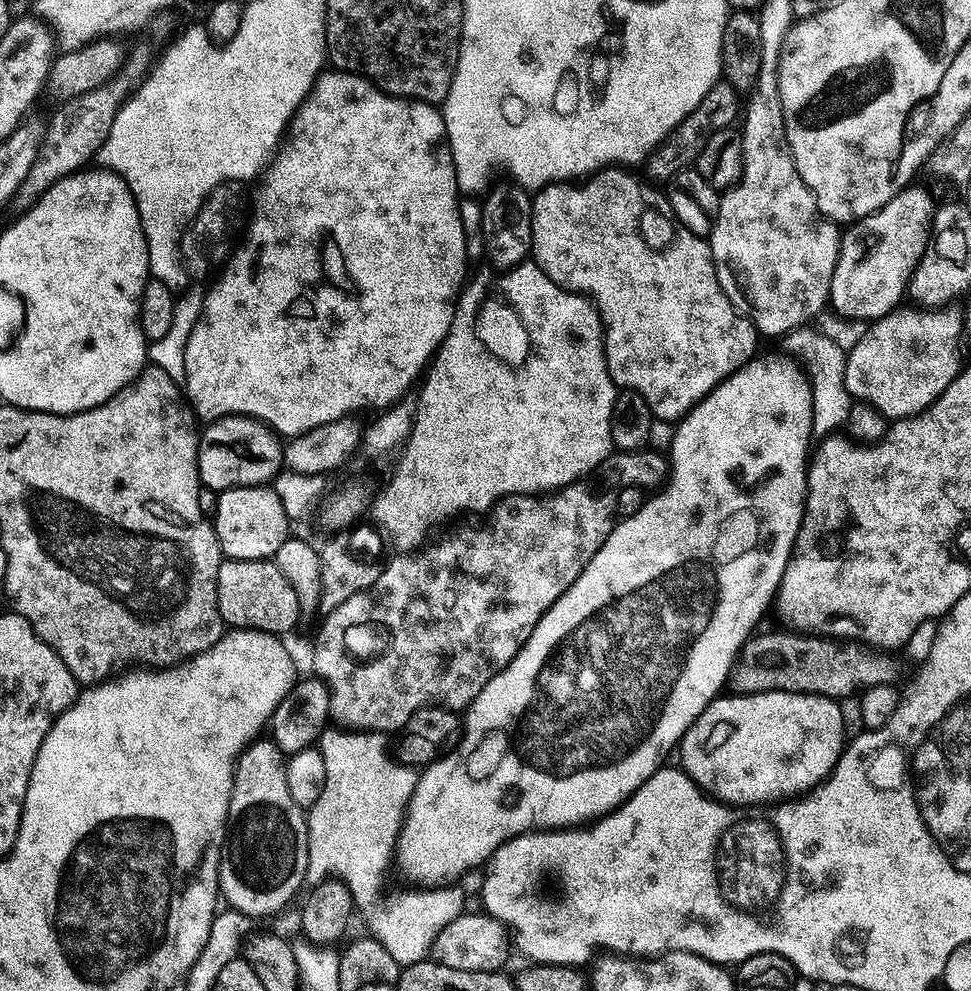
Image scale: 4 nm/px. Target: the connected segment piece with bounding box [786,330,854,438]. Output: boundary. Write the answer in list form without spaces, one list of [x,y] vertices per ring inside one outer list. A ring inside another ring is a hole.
[[[797,330],[788,333],[788,348],[808,367],[806,379],[812,389],[812,434],[816,438],[825,438],[843,429],[848,423],[848,411],[854,403],[844,386],[847,355],[840,352],[840,344],[828,336],[815,336],[809,330]]]

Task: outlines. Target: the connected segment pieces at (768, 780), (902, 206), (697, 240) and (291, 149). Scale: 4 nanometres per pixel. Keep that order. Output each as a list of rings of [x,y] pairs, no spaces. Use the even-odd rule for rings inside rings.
[[[755,692],[749,696],[743,694],[724,694],[719,698],[712,701],[707,708],[704,709],[704,713],[701,714],[699,718],[695,720],[686,730],[686,734],[681,738],[678,745],[678,756],[680,752],[680,761],[678,761],[679,767],[684,771],[684,773],[691,778],[693,782],[700,788],[701,792],[715,798],[724,801],[726,804],[731,804],[733,806],[763,806],[765,804],[774,804],[777,802],[783,802],[789,798],[795,798],[801,794],[807,794],[820,783],[821,780],[828,779],[829,774],[832,772],[832,768],[838,762],[840,753],[844,751],[846,747],[846,735],[844,736],[844,712],[839,708],[837,701],[830,696],[815,696],[814,694],[802,694],[801,692]]]
[[[909,186],[890,198],[890,202],[886,202],[886,206],[882,206],[874,214],[845,227],[840,238],[840,253],[834,266],[834,278],[830,282],[830,308],[848,320],[865,320],[864,322],[880,320],[893,311],[899,305],[896,303],[905,299],[914,270],[922,254],[928,249],[933,215],[934,203],[932,204],[931,198],[922,189]]]
[[[609,166],[600,169],[598,172],[593,172],[591,176],[587,177],[583,182],[561,182],[558,184],[548,184],[544,188],[539,189],[531,197],[532,202],[532,249],[531,259],[543,270],[551,280],[558,286],[567,288],[570,292],[578,292],[588,297],[596,306],[596,312],[600,316],[600,322],[604,325],[604,353],[606,354],[606,366],[610,370],[612,380],[617,386],[624,390],[631,390],[642,394],[642,398],[646,402],[646,406],[650,406],[653,417],[657,421],[660,420],[672,420],[671,422],[679,421],[681,418],[692,409],[695,404],[702,399],[703,396],[709,396],[709,394],[717,388],[724,379],[730,374],[734,374],[739,368],[747,364],[749,360],[753,359],[757,355],[756,352],[756,340],[758,341],[758,333],[756,327],[753,326],[752,321],[747,320],[741,312],[736,311],[736,308],[730,302],[730,298],[726,298],[726,294],[722,290],[722,286],[718,282],[718,274],[716,273],[716,267],[714,266],[714,258],[712,257],[712,246],[711,243],[705,237],[699,236],[698,234],[690,234],[690,230],[686,230],[686,226],[682,226],[682,222],[678,222],[678,218],[674,218],[674,210],[670,210],[670,202],[668,201],[667,195],[663,191],[660,192],[656,188],[651,188],[648,184],[643,184],[638,177],[635,176],[635,171],[629,170],[624,166]]]
[[[325,70],[320,73],[315,86],[312,87],[311,94],[304,99],[300,109],[296,111],[296,117],[290,125],[290,136],[293,136],[293,140],[290,141],[291,139],[289,139],[277,151],[255,185],[255,187],[257,186],[256,196],[254,192],[254,199],[250,204],[250,223],[247,225],[246,235],[243,237],[242,243],[228,257],[219,275],[211,281],[211,284],[213,283],[212,289],[210,286],[204,293],[201,317],[198,318],[197,325],[191,331],[190,340],[186,345],[185,378],[182,383],[183,395],[186,397],[193,413],[201,421],[221,420],[223,416],[251,416],[252,419],[259,420],[261,424],[267,424],[273,432],[284,438],[301,436],[302,433],[314,430],[318,426],[326,426],[335,420],[342,420],[351,417],[353,414],[360,414],[356,412],[368,412],[371,408],[387,410],[395,402],[402,399],[413,385],[421,379],[422,373],[427,369],[432,357],[440,349],[441,342],[446,338],[446,334],[450,330],[450,322],[454,322],[456,299],[466,283],[466,277],[469,275],[468,265],[470,265],[470,259],[466,252],[466,238],[463,236],[462,218],[459,217],[459,202],[462,196],[456,187],[456,167],[452,161],[452,152],[448,149],[448,141],[444,135],[444,117],[437,105],[426,104],[422,100],[406,100],[403,96],[387,96],[380,88],[369,83],[363,77],[355,76],[348,72]]]

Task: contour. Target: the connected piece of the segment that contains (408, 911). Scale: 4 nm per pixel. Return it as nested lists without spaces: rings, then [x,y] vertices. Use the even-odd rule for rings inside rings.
[[[426,886],[424,890],[404,890],[390,895],[382,919],[388,923],[388,944],[384,947],[401,967],[417,964],[431,951],[434,938],[443,926],[463,913],[464,892],[458,886]]]

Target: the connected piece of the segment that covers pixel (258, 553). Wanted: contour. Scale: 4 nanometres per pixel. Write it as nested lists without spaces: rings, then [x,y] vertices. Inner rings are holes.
[[[257,486],[255,488],[231,488],[219,493],[216,498],[216,515],[214,527],[220,543],[220,551],[230,560],[267,560],[275,557],[278,546],[289,539],[290,519],[272,486]]]

